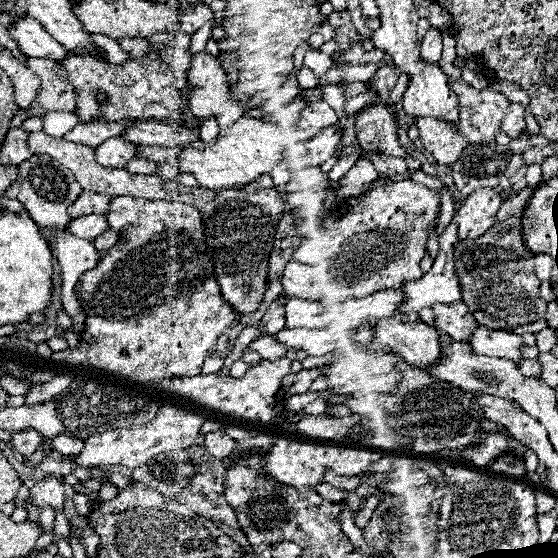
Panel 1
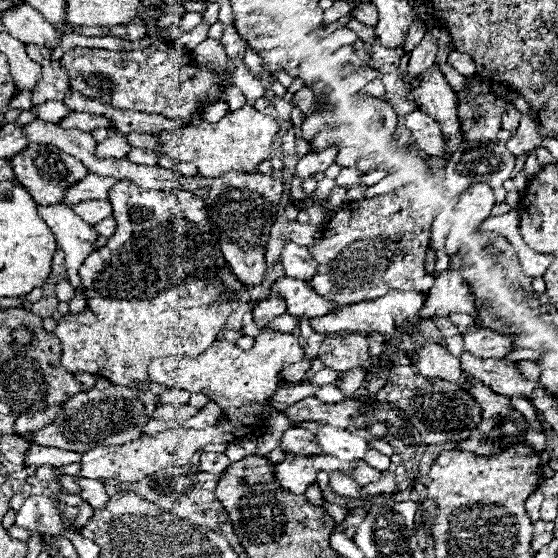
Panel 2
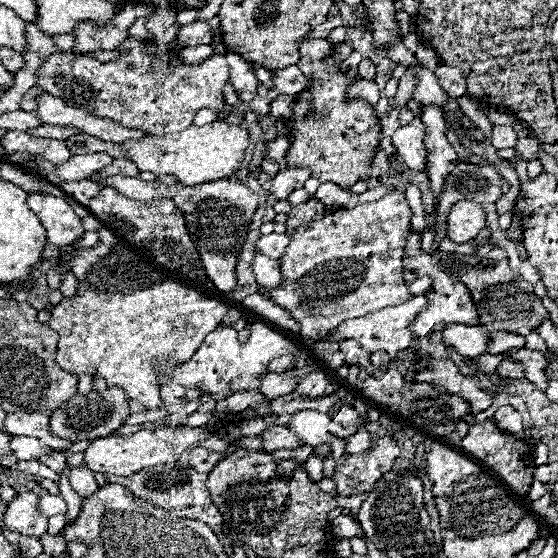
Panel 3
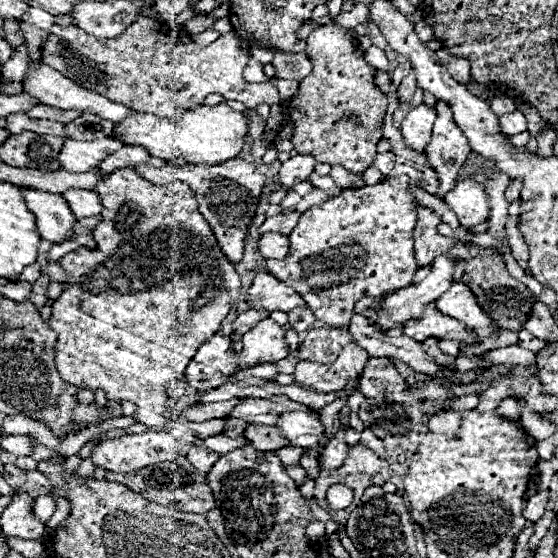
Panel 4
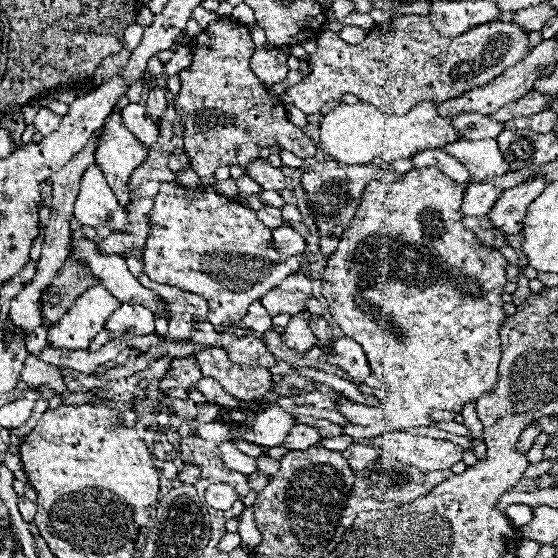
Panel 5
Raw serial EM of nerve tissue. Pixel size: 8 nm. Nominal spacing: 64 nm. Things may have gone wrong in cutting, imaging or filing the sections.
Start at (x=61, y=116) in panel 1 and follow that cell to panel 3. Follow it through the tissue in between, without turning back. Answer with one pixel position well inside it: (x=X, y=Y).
(x=19, y=120)

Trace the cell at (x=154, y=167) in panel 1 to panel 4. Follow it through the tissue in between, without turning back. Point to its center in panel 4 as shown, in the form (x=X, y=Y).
(x=130, y=155)

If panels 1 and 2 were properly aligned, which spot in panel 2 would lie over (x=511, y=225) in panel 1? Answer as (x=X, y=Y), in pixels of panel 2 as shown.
(x=510, y=222)

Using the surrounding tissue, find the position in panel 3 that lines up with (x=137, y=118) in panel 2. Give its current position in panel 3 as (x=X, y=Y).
(x=121, y=129)

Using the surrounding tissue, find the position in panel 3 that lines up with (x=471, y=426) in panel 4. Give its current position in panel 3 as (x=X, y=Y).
(x=468, y=432)

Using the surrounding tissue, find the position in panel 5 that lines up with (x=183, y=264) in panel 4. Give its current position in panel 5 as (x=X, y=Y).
(x=374, y=264)

